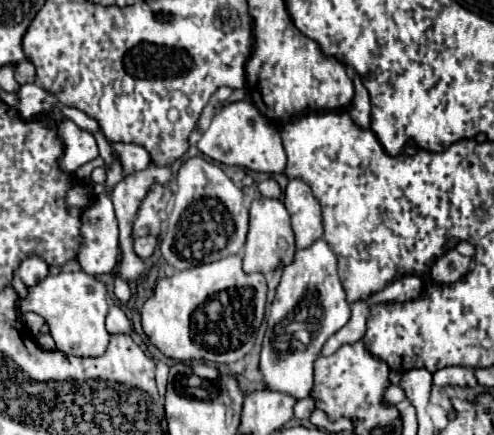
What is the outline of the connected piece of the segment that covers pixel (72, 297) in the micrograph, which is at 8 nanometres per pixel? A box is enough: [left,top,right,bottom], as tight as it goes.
[19,271,111,357]

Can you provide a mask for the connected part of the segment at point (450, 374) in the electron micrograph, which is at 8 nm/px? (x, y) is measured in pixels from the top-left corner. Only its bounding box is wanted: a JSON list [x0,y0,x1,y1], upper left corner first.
[433,367,475,387]

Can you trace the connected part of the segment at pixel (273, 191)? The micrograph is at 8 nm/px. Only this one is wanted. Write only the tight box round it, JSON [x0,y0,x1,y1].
[259,177,281,199]

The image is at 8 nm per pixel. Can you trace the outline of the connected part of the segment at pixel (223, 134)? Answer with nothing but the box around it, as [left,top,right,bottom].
[199,101,287,173]

